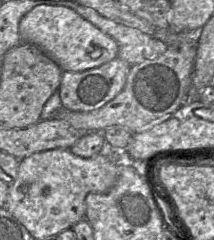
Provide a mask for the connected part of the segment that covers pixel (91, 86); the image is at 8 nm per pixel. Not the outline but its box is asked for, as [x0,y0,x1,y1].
[58,56,130,112]

